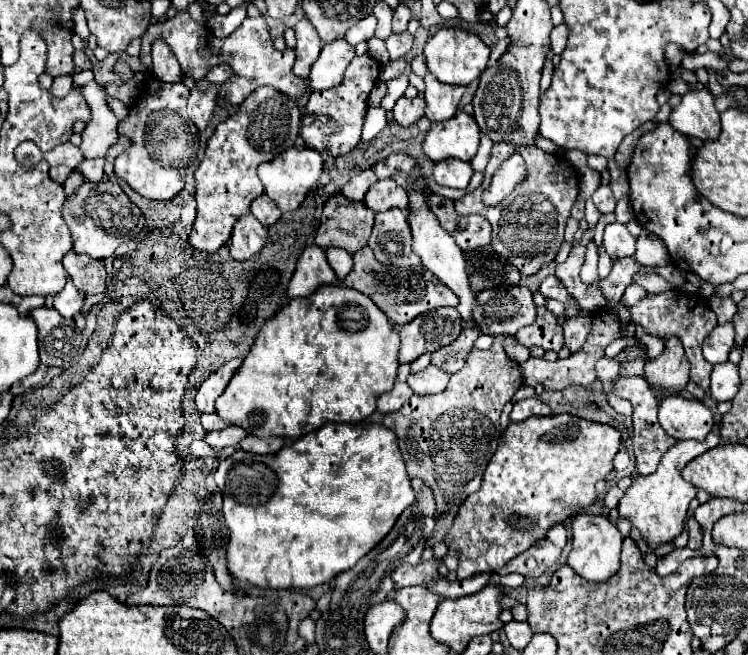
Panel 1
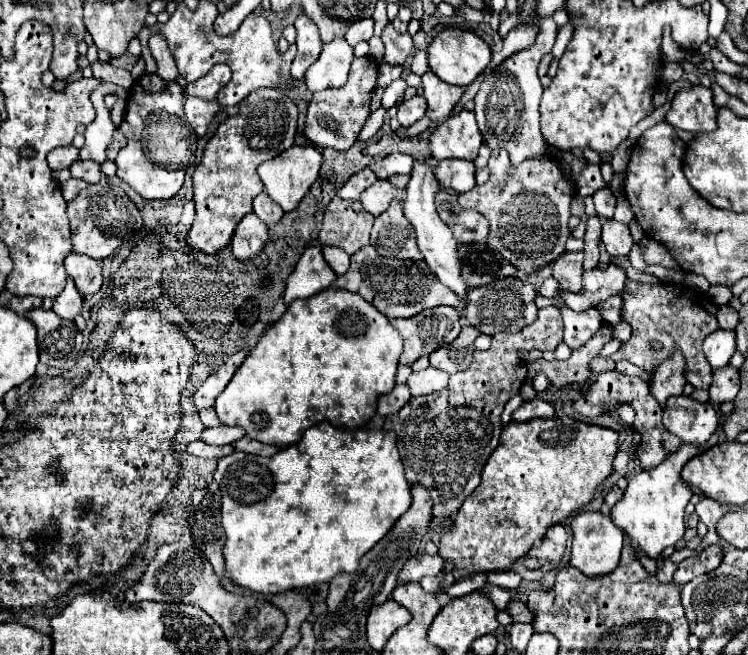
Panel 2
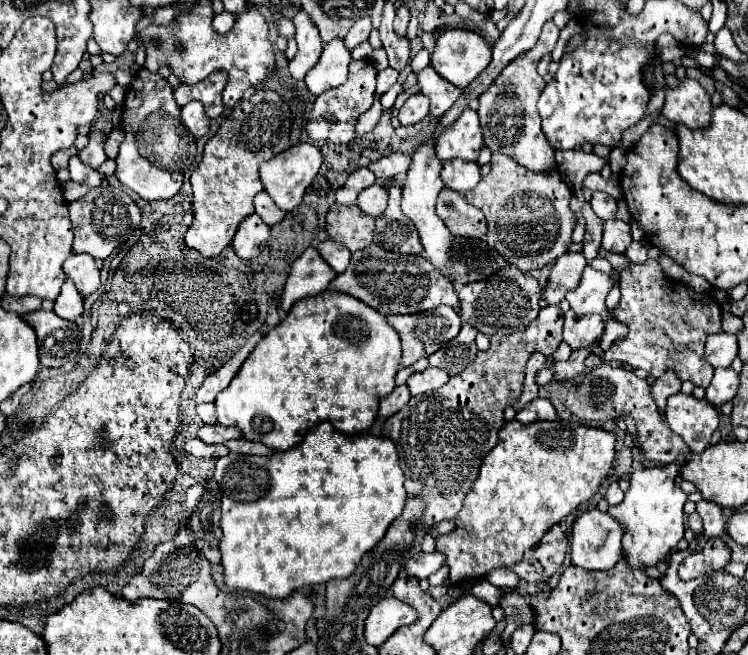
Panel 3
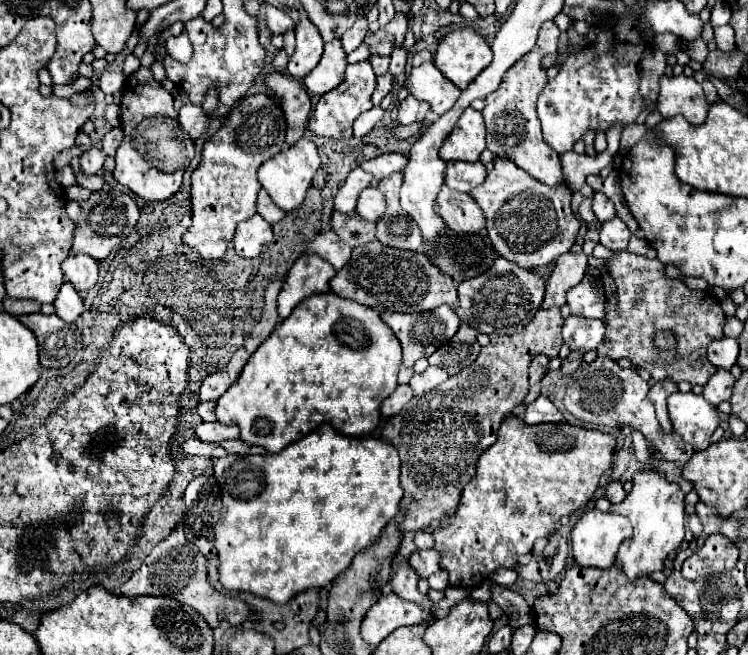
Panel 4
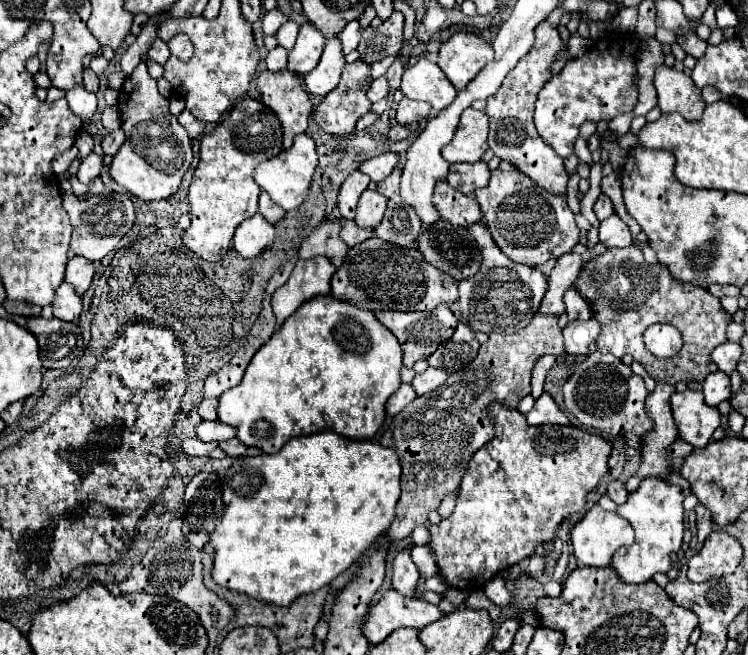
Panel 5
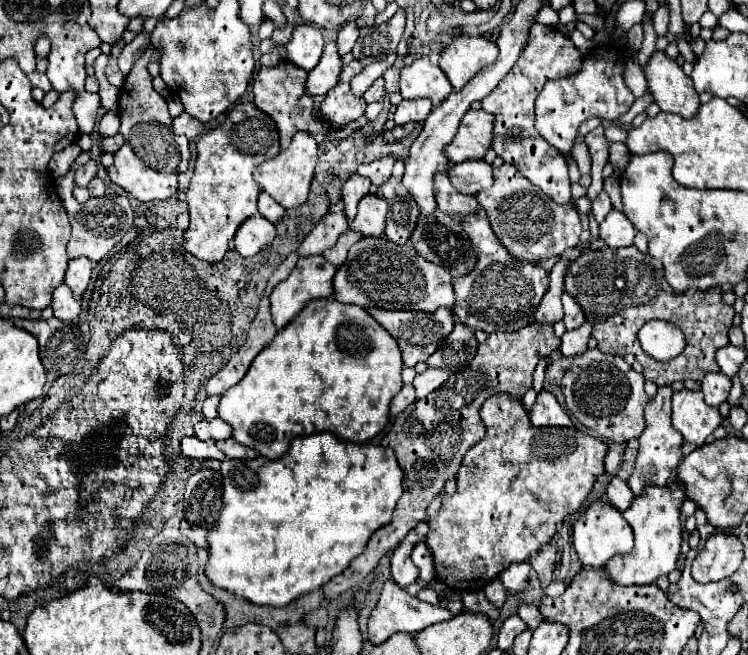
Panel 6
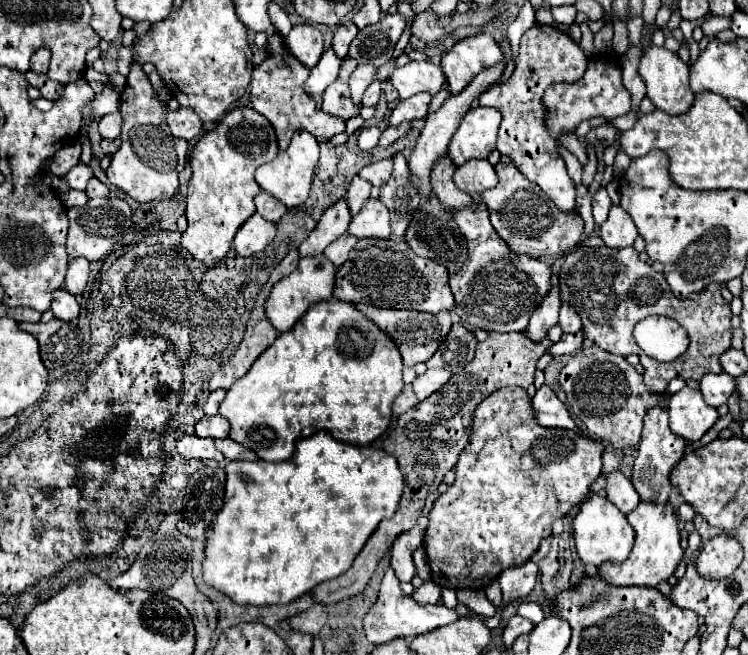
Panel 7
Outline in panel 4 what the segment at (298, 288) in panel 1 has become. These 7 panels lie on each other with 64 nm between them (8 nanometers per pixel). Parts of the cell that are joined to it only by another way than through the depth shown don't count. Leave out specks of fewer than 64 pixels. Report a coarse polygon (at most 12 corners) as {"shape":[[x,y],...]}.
{"shape":[[316,254],[300,256],[278,296],[288,318],[306,296],[328,292],[336,270]]}

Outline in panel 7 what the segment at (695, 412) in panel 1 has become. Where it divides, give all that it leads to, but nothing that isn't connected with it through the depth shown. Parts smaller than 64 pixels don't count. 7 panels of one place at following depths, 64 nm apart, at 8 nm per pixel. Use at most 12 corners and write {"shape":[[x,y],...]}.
{"shape":[[700,390],[670,396],[670,428],[698,442],[718,418]]}

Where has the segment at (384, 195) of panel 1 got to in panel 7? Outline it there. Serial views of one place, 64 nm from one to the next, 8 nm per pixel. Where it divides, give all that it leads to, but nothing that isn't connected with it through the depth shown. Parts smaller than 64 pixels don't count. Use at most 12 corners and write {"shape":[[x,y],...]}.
{"shape":[[368,198],[350,220],[352,236],[388,238],[384,202]]}

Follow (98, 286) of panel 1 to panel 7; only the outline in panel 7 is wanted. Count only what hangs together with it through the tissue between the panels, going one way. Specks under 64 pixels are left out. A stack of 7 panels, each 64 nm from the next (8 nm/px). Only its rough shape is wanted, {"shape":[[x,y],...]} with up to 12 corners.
{"shape":[[84,258],[68,262],[64,288],[78,296],[84,292],[90,262]]}

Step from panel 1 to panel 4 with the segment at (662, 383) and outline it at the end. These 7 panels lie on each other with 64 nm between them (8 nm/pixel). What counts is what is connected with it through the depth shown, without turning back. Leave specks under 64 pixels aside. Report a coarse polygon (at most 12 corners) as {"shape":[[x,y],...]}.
{"shape":[[660,380],[648,392],[664,432],[672,430],[666,398],[678,390],[672,380]]}

